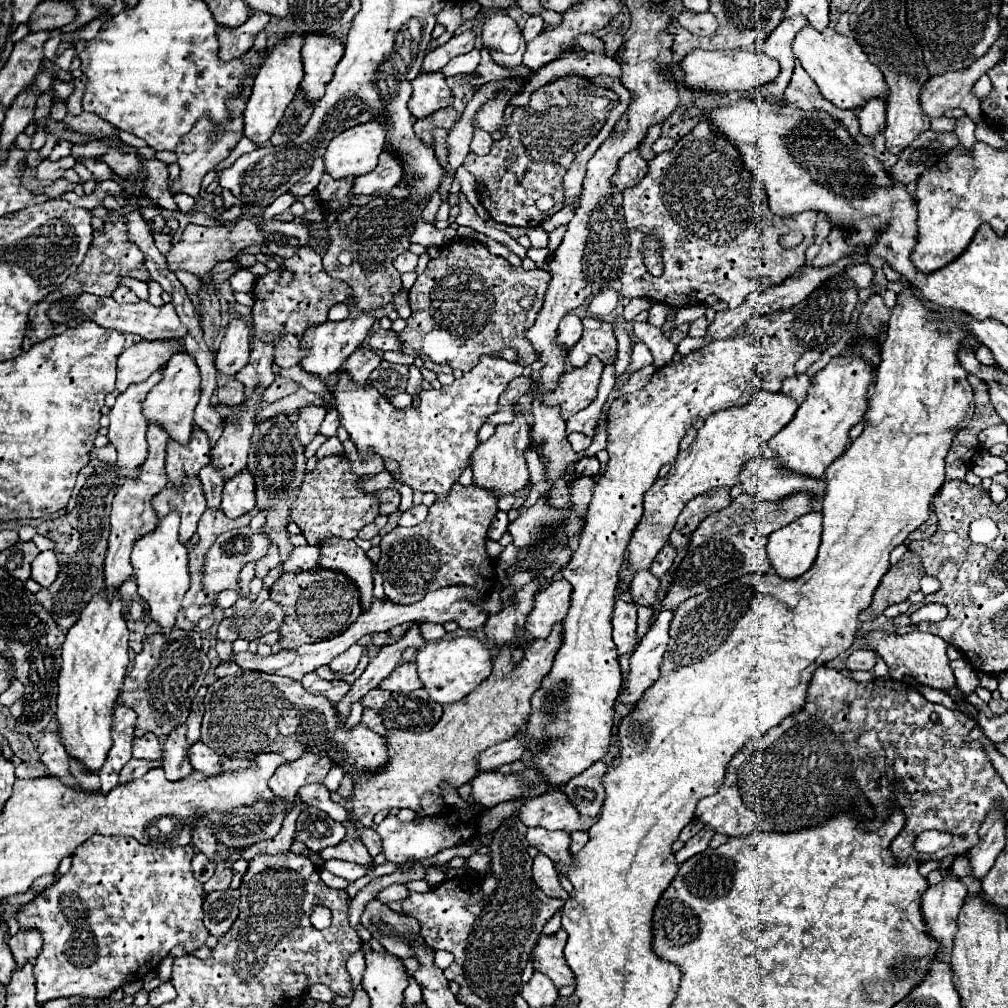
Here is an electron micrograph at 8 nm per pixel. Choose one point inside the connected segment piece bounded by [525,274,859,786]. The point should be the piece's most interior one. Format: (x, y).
(574, 706)

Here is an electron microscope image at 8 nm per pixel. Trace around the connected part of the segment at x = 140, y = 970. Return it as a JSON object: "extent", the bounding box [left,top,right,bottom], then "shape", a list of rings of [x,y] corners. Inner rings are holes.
{"extent":[17,834,209,1006],"shape":[[[95,834],[83,842],[73,854],[71,870],[17,912],[19,930],[37,930],[43,938],[43,952],[35,962],[37,1002],[43,1006],[63,996],[107,998],[123,984],[141,980],[147,972],[153,972],[173,946],[181,944],[189,954],[205,946],[205,938],[209,936],[203,926],[205,890],[193,876],[191,858],[191,846],[155,850],[127,836]]]}

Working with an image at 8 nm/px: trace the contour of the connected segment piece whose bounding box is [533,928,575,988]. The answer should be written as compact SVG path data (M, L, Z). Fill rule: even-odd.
M561 928L553 936L541 936L533 952L535 970L543 970L543 974L547 974L557 988L575 986L575 976L563 956L565 942L567 942L567 932L563 932Z

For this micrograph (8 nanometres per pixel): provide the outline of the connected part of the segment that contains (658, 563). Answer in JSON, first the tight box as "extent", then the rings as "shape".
{"extent":[651,544,677,580],"shape":[[[669,544],[667,546],[663,546],[661,548],[661,552],[659,552],[659,556],[653,560],[653,564],[651,564],[651,572],[661,580],[661,578],[665,578],[665,574],[669,572],[669,568],[673,566],[673,560],[675,560],[675,556],[677,556],[677,552],[675,552],[675,548],[671,548]]]}

